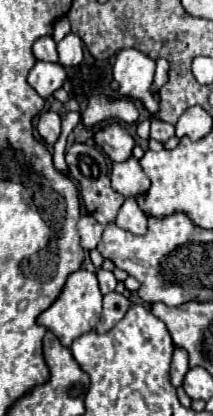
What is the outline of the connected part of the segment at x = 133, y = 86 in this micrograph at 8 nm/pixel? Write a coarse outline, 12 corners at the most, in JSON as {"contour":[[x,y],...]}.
{"contour":[[129,48],[117,54],[119,94],[139,100],[157,116],[149,92],[155,60]]}

